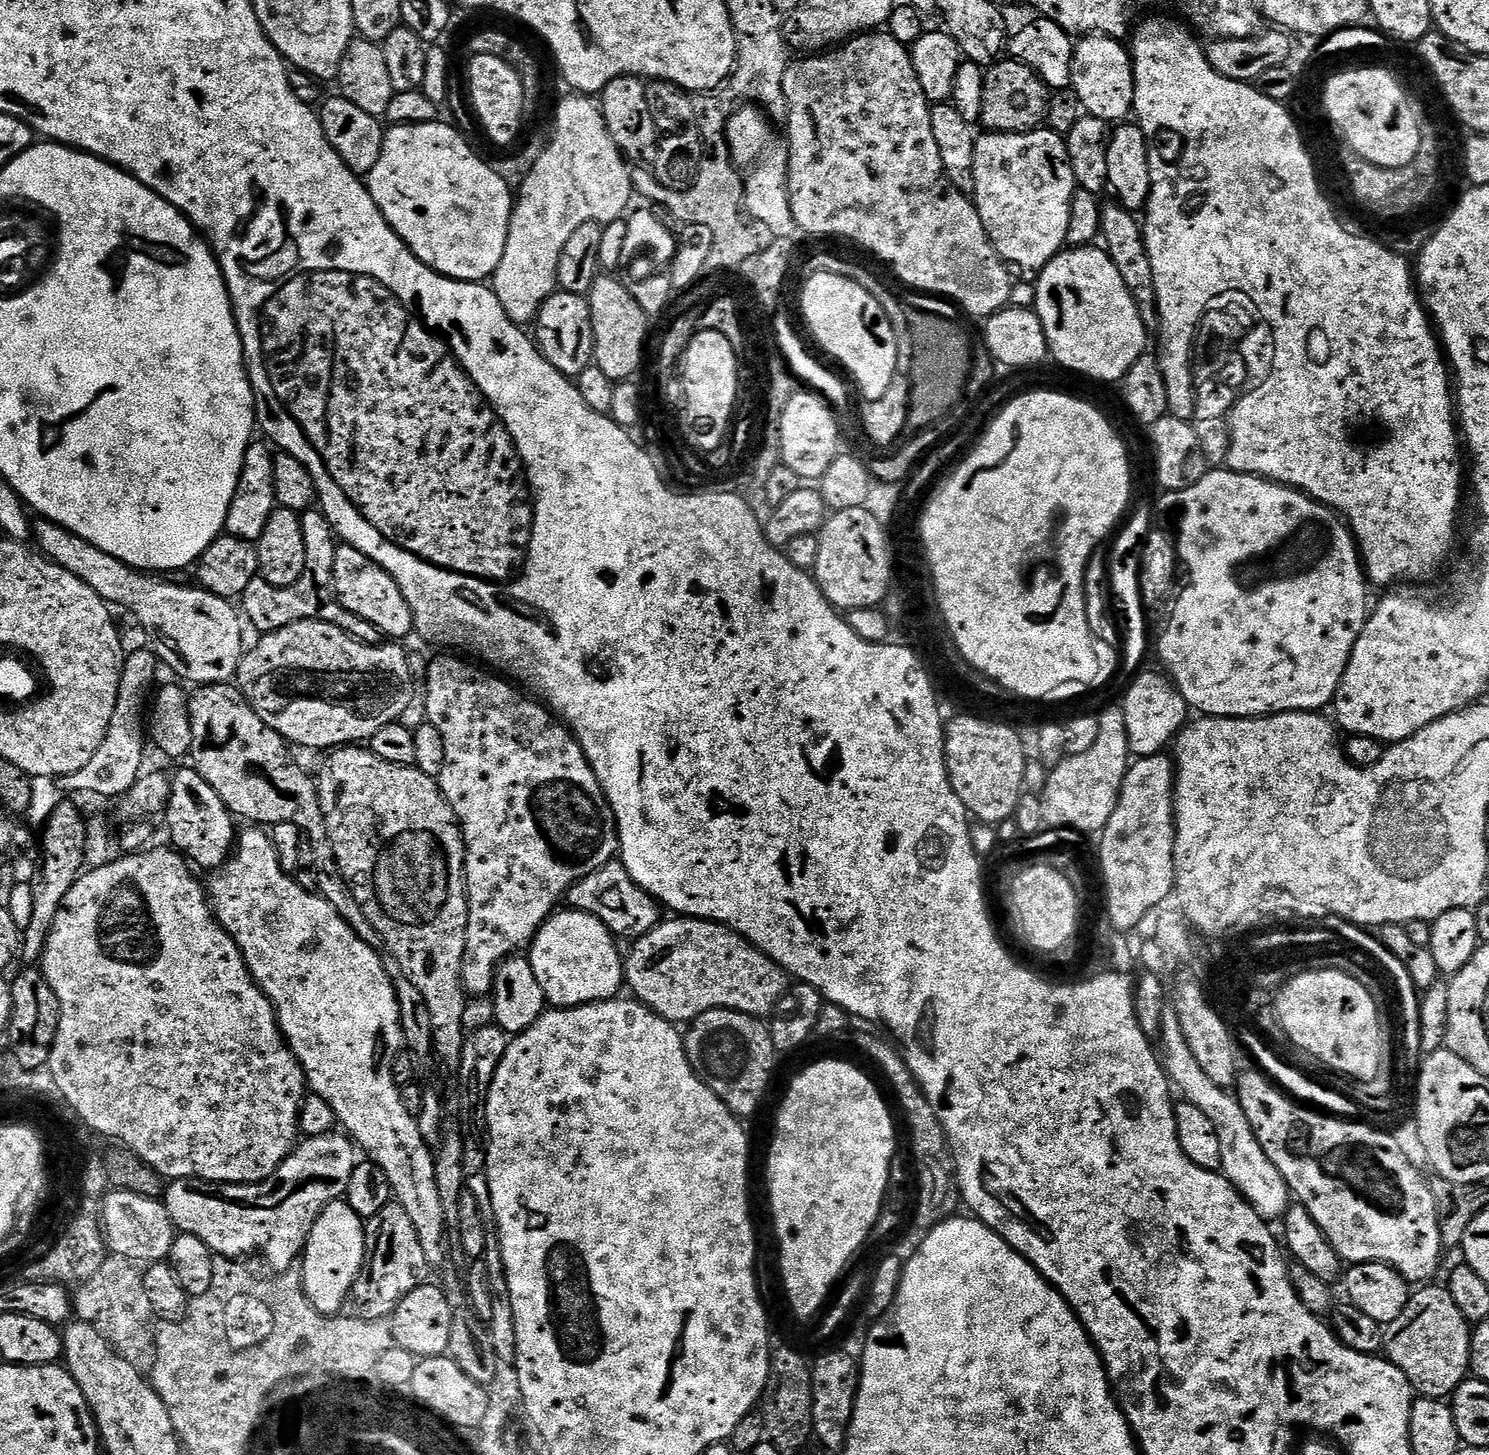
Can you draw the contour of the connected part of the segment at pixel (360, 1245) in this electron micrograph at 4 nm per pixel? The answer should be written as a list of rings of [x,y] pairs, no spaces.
[[[341,1198],[330,1202],[323,1210],[319,1218],[314,1222],[310,1230],[308,1245],[302,1253],[302,1265],[304,1264],[304,1284],[302,1292],[307,1297],[308,1303],[321,1312],[322,1315],[334,1316],[341,1311],[344,1303],[349,1303],[352,1287],[358,1278],[358,1274],[364,1265],[364,1229],[365,1221],[349,1206],[347,1199]]]

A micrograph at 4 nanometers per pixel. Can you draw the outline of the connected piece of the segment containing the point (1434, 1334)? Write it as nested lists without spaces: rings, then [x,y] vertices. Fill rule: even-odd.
[[[1420,1286],[1420,1288],[1409,1295],[1406,1302],[1406,1310],[1394,1318],[1394,1322],[1387,1325],[1383,1333],[1383,1355],[1391,1364],[1398,1366],[1402,1374],[1410,1382],[1413,1393],[1417,1397],[1429,1400],[1444,1400],[1451,1397],[1456,1391],[1456,1387],[1469,1379],[1472,1366],[1472,1333],[1473,1329],[1468,1323],[1468,1319],[1458,1310],[1458,1305],[1454,1303],[1454,1298],[1449,1294],[1447,1287],[1428,1288],[1432,1286]]]

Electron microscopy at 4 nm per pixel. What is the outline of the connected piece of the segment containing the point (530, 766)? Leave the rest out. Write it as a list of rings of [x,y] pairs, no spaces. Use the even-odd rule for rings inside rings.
[[[440,655],[444,656],[438,657],[436,661],[433,659],[429,663],[428,678],[424,681],[424,685],[426,686],[427,723],[432,724],[438,730],[438,734],[442,734],[446,750],[444,768],[440,771],[438,783],[442,794],[450,802],[456,820],[460,823],[460,832],[464,835],[464,881],[468,887],[468,925],[466,926],[466,954],[462,958],[460,977],[464,983],[464,991],[469,997],[487,997],[492,990],[497,966],[509,956],[517,955],[521,950],[527,949],[532,939],[536,937],[536,931],[557,911],[556,903],[559,900],[561,903],[573,886],[582,878],[586,878],[586,874],[594,874],[594,870],[606,866],[617,855],[616,816],[608,805],[604,792],[600,789],[598,778],[592,773],[592,767],[582,746],[543,703],[529,698],[519,687],[513,686],[499,675],[484,676],[483,667],[475,663],[467,664],[466,661],[459,660],[459,658],[464,659],[459,655]]]

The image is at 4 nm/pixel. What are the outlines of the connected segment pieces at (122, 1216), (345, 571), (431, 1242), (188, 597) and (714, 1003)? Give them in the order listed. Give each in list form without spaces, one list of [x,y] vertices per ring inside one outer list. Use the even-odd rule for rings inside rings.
[[[112,1190],[104,1196],[102,1206],[104,1206],[104,1209],[99,1209],[98,1216],[102,1221],[104,1238],[107,1240],[107,1251],[111,1255],[138,1258],[145,1262],[167,1261],[170,1246],[174,1246],[178,1233],[164,1203],[157,1198],[142,1198],[142,1194]]]
[[[341,543],[336,549],[332,571],[332,591],[335,603],[343,611],[370,622],[370,626],[380,631],[381,637],[392,642],[400,642],[404,640],[403,636],[413,635],[412,611],[392,575],[379,568],[369,556],[345,543]]]
[[[248,826],[248,829],[241,831],[238,836],[238,843],[235,845],[234,851],[228,857],[228,863],[215,873],[216,876],[212,880],[212,885],[207,885],[206,891],[210,897],[212,911],[216,913],[216,921],[218,921],[224,929],[230,934],[230,938],[234,938],[234,942],[240,947],[240,952],[244,955],[244,961],[248,967],[248,973],[252,975],[257,986],[268,996],[273,1008],[276,1010],[276,1021],[280,1024],[280,1032],[284,1035],[288,1042],[288,1048],[296,1055],[296,1060],[304,1067],[304,1078],[307,1087],[311,1089],[315,1095],[322,1097],[326,1103],[334,1110],[337,1121],[344,1124],[343,1131],[358,1145],[359,1151],[364,1152],[371,1163],[376,1164],[382,1170],[382,1174],[386,1174],[386,1178],[392,1187],[392,1195],[395,1203],[402,1206],[402,1210],[406,1210],[406,1214],[410,1214],[410,1222],[414,1222],[414,1230],[418,1230],[418,1242],[422,1242],[422,1250],[426,1254],[426,1262],[429,1269],[436,1270],[440,1268],[448,1260],[448,1231],[450,1225],[446,1214],[442,1210],[442,1197],[438,1195],[438,1182],[436,1181],[436,1157],[433,1149],[428,1147],[428,1143],[422,1138],[422,1130],[417,1117],[410,1114],[410,1110],[406,1110],[406,1106],[400,1100],[401,1085],[397,1084],[392,1071],[394,1070],[394,1062],[402,1055],[402,1049],[405,1047],[403,1036],[403,1028],[400,1025],[399,1002],[395,996],[395,988],[392,980],[387,977],[386,970],[383,969],[384,960],[381,953],[377,949],[367,945],[347,925],[341,914],[334,910],[330,902],[316,892],[308,892],[304,889],[296,878],[284,872],[279,864],[276,846],[272,844],[271,835],[263,827]]]
[[[40,518],[35,521],[35,540],[35,547],[43,555],[62,566],[62,570],[70,570],[74,578],[86,582],[86,586],[90,586],[90,590],[94,590],[94,594],[101,596],[109,606],[133,612],[145,634],[152,639],[151,647],[159,663],[177,672],[181,681],[189,680],[192,686],[205,686],[226,684],[235,677],[246,651],[245,625],[241,613],[237,609],[236,613],[229,601],[199,586],[183,588],[180,584],[171,584],[168,581],[171,579],[145,574],[98,550],[98,546],[86,542],[83,534],[71,532],[65,525],[52,520]]]
[[[668,919],[651,928],[642,938],[635,940],[629,947],[632,949],[626,952],[624,979],[627,991],[632,991],[629,993],[633,997],[638,998],[640,1003],[652,1012],[657,1012],[662,1019],[669,1020],[677,1026],[687,1025],[708,1014],[710,1010],[719,1008],[744,1012],[757,1018],[771,1017],[778,1002],[790,987],[790,977],[780,965],[755,948],[749,940],[739,936],[731,928],[715,924],[713,920]]]

